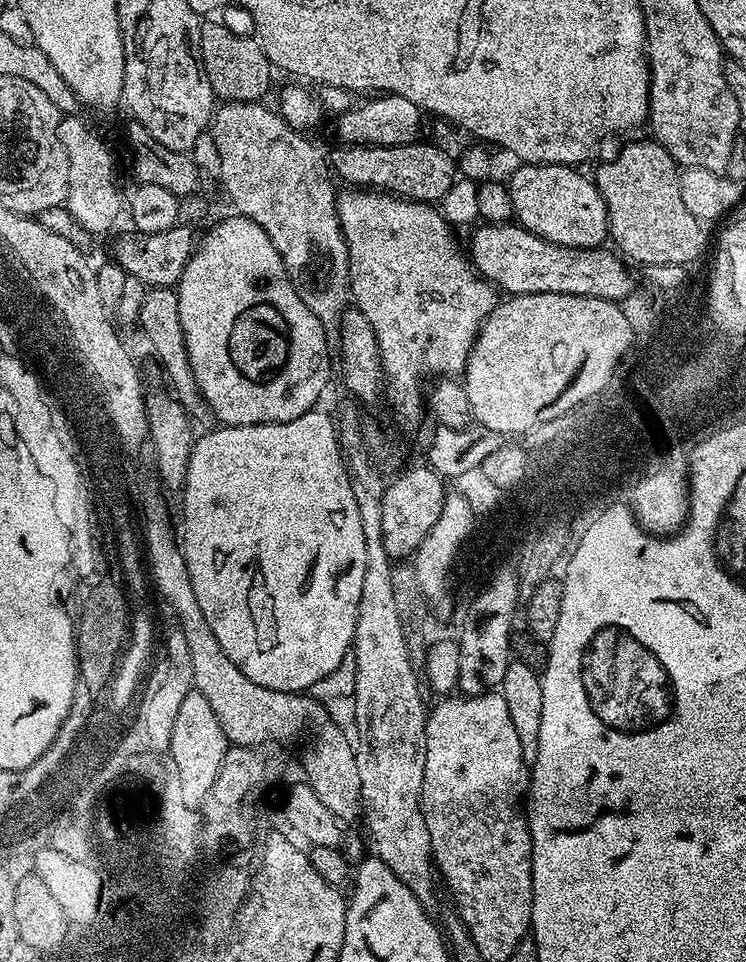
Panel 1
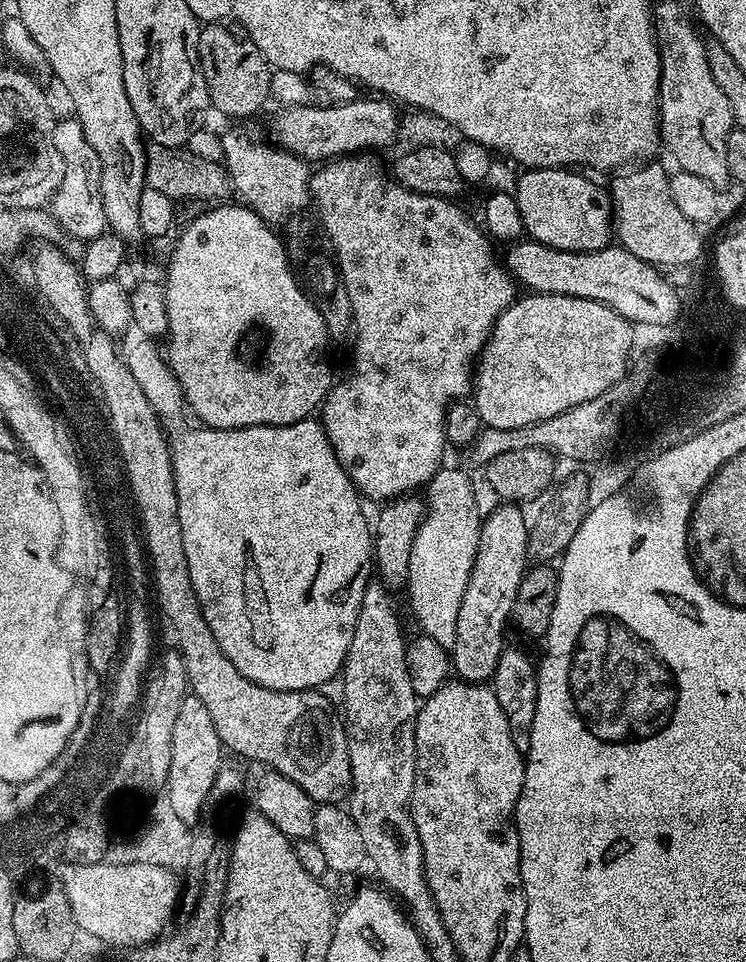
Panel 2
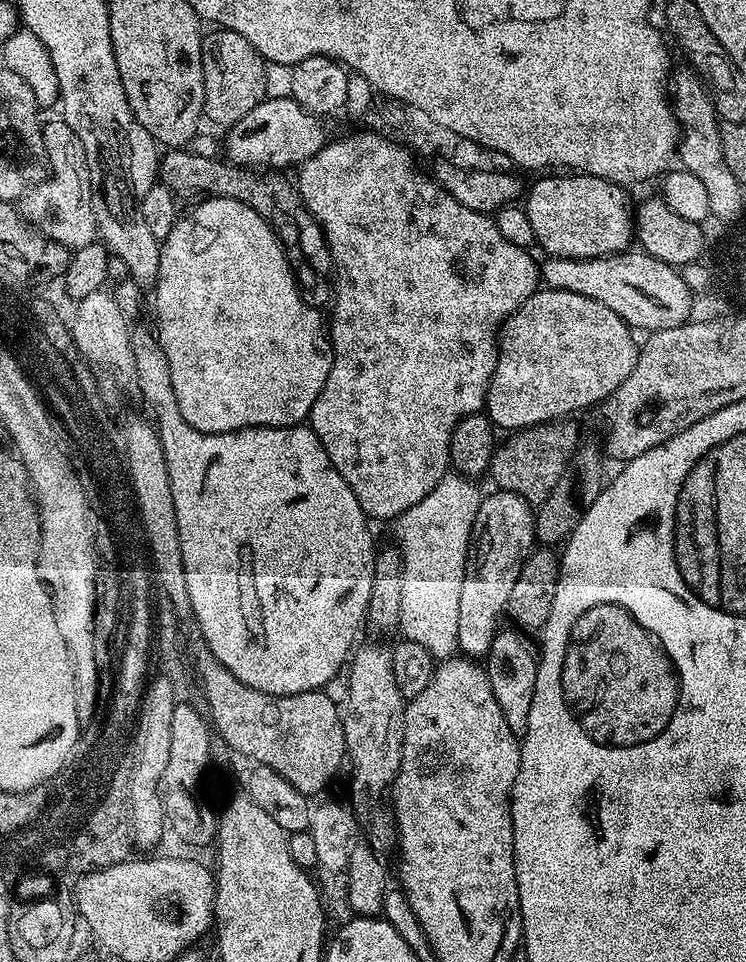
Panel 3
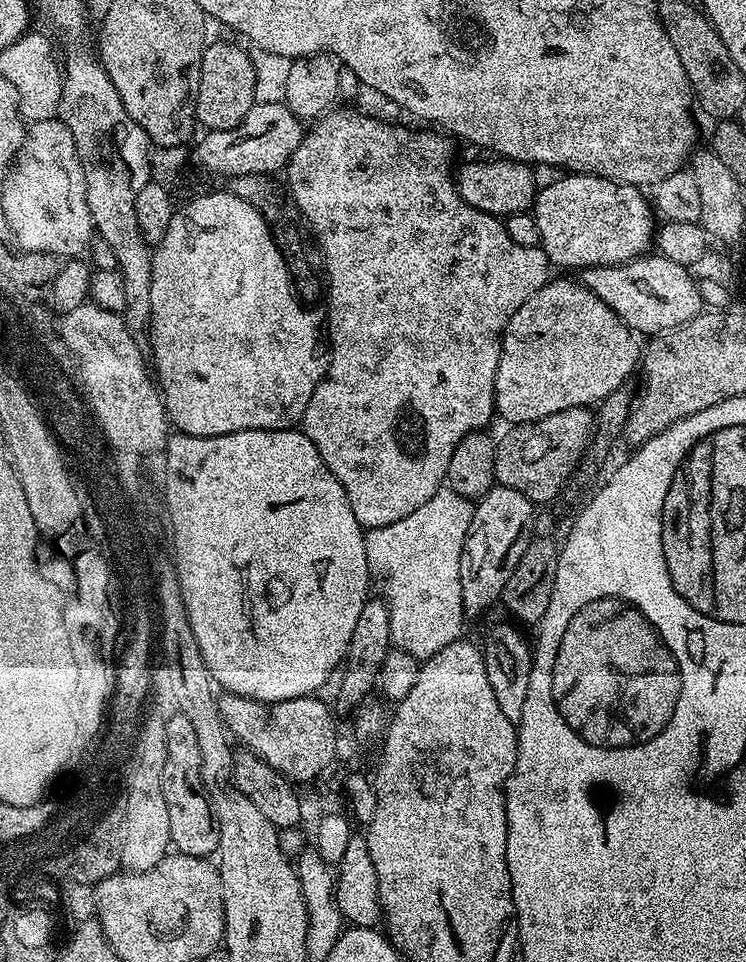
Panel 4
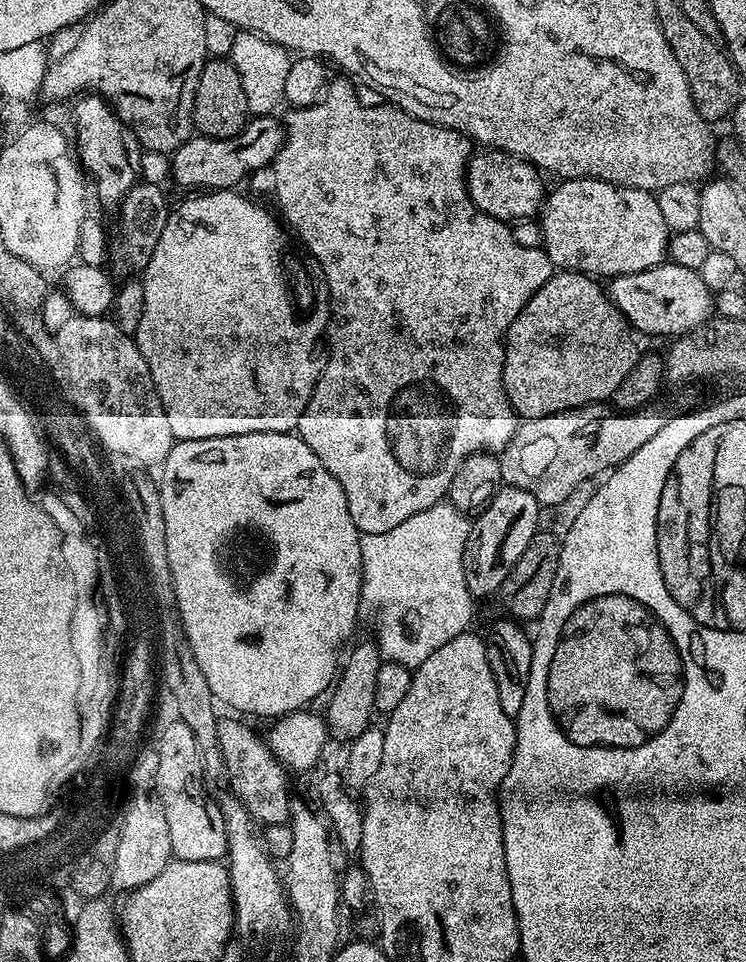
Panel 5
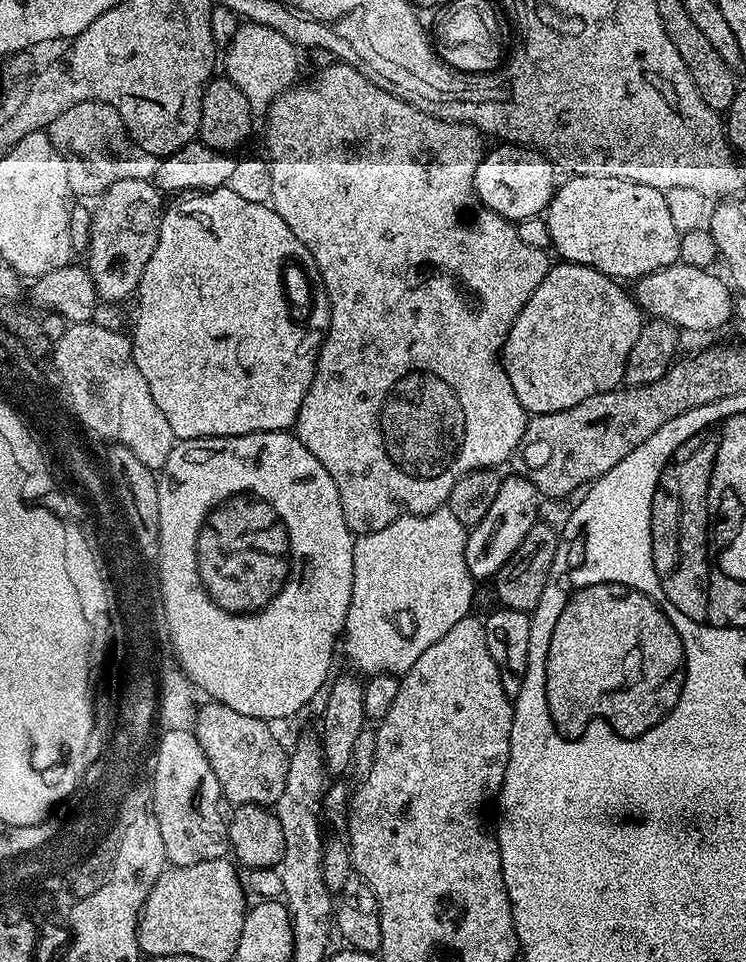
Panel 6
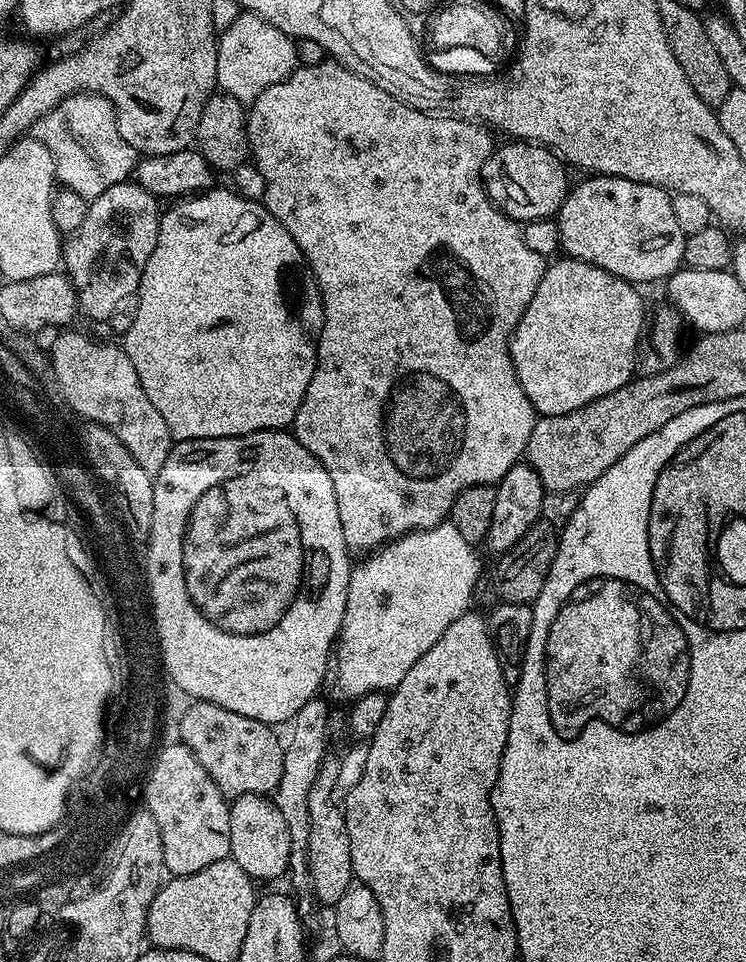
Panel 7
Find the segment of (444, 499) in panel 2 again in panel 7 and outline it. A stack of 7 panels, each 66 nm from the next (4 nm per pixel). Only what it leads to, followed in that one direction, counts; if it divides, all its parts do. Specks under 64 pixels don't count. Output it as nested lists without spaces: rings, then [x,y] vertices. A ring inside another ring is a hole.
[[[445,522],[436,524],[433,528],[417,530],[405,535],[403,538],[373,551],[367,558],[361,559],[364,560],[361,564],[357,563],[353,567],[350,574],[350,586],[346,590],[346,610],[342,614],[340,635],[334,645],[334,676],[336,672],[337,678],[340,679],[340,688],[346,695],[352,696],[351,698],[359,698],[371,692],[391,693],[392,689],[398,686],[398,682],[402,682],[402,678],[406,678],[410,666],[414,666],[414,662],[418,662],[418,658],[422,658],[422,654],[426,654],[426,650],[430,650],[430,646],[434,646],[434,642],[438,642],[438,638],[442,638],[442,634],[446,634],[450,622],[458,622],[458,618],[462,618],[462,614],[473,607],[472,591],[475,590],[476,583],[480,580],[480,564],[476,561],[476,552],[472,548],[475,547],[468,540],[462,538],[462,534],[458,534],[458,526],[454,526],[451,522]]]

